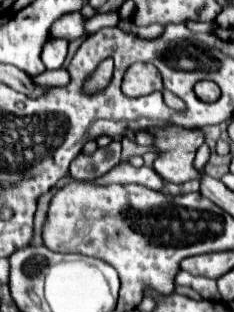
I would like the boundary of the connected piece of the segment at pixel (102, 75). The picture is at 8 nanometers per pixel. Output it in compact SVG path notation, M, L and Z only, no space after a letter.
M104 61L104 65L100 65L100 69L86 81L86 91L98 91L102 89L112 77L112 61Z

